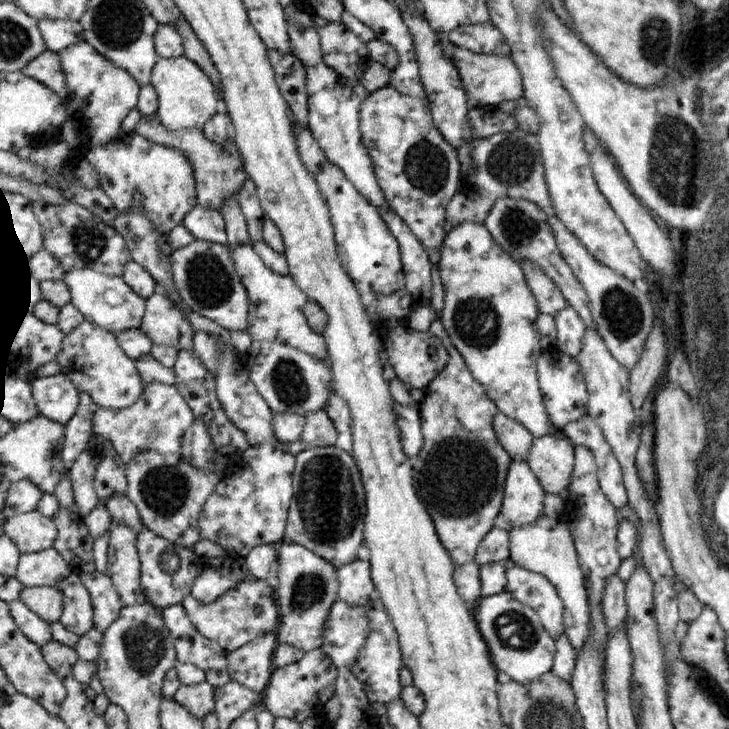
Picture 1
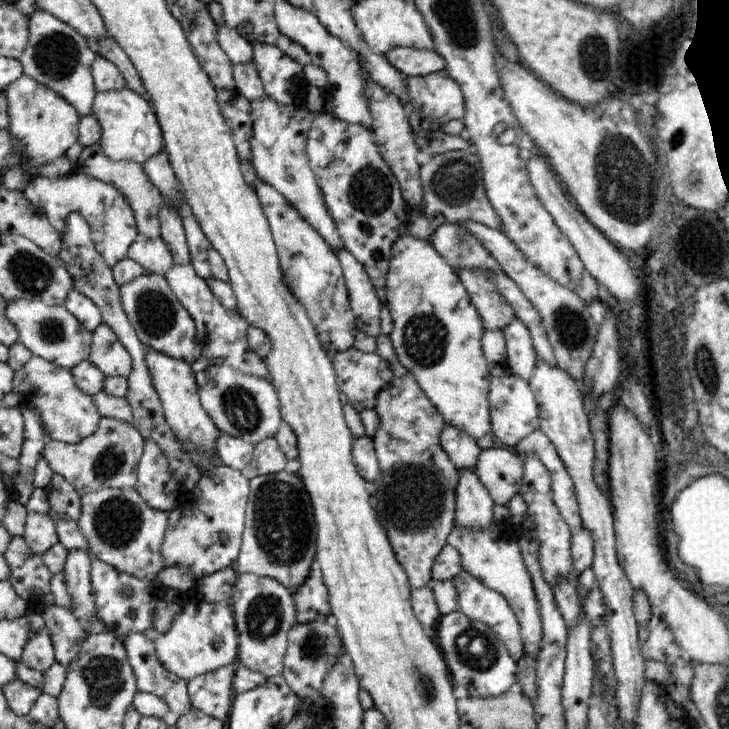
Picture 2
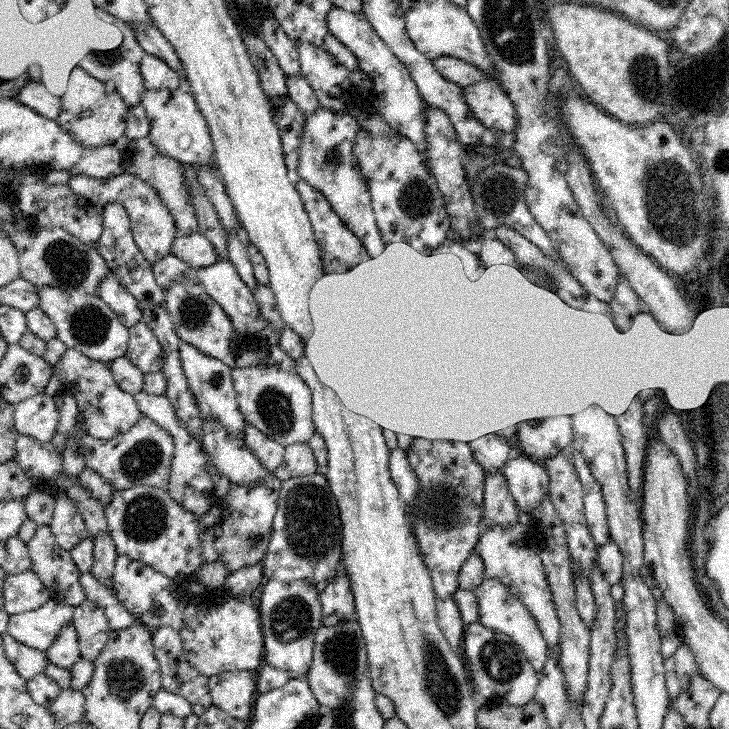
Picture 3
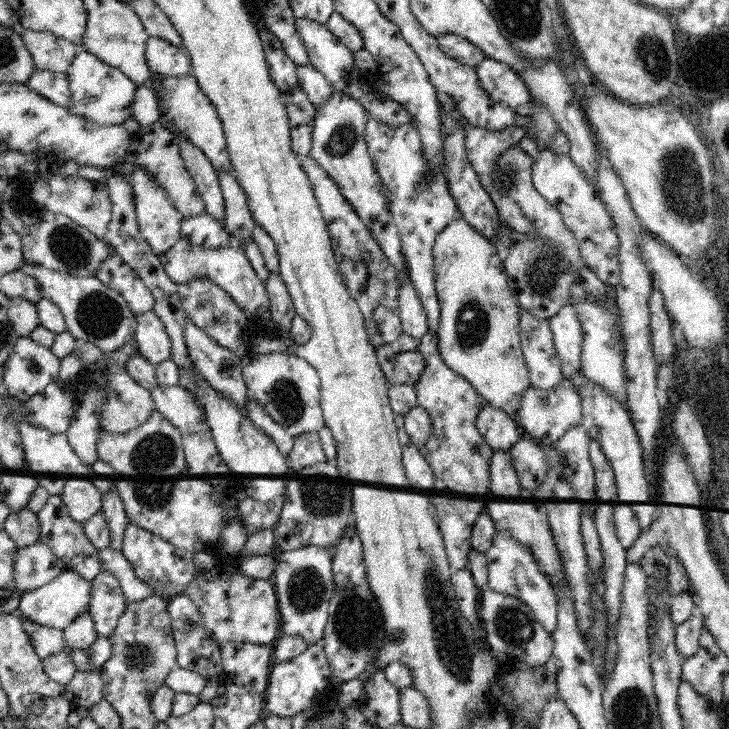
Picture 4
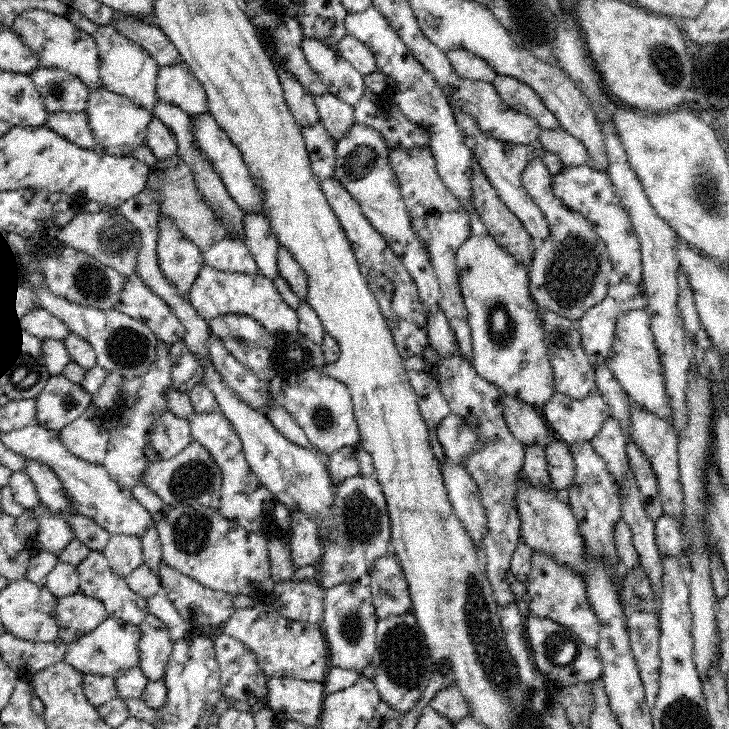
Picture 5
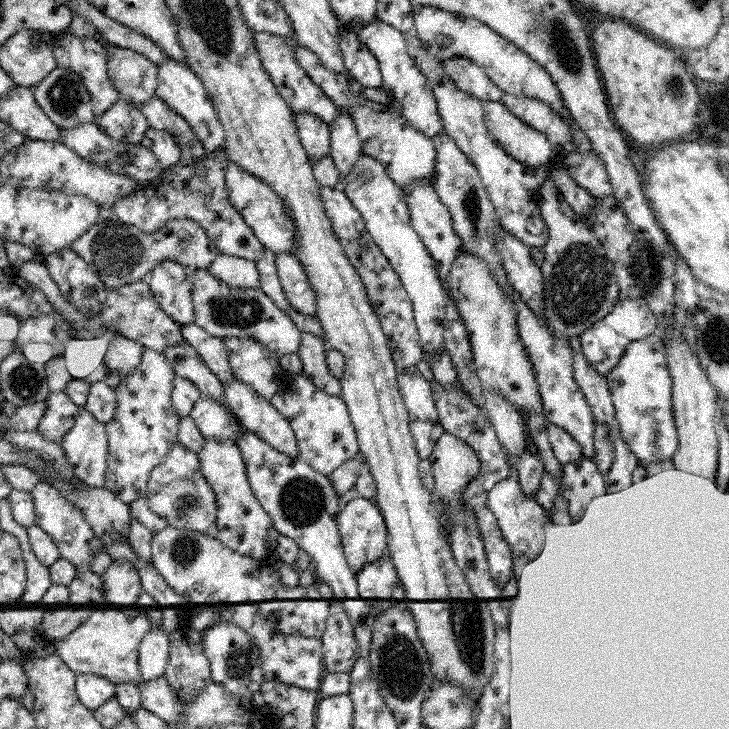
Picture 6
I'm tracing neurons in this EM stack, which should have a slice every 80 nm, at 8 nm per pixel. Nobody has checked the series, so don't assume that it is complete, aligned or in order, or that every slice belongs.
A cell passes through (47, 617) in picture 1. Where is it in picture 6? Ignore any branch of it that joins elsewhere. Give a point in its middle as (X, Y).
(107, 645)

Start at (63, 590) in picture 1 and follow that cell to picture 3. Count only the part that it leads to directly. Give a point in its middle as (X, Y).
(66, 652)

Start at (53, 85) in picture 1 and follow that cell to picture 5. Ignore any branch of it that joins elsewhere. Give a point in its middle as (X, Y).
(75, 127)

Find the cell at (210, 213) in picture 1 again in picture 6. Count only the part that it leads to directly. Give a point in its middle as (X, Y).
(239, 273)

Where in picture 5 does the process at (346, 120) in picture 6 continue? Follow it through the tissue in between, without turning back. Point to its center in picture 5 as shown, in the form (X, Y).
(336, 117)

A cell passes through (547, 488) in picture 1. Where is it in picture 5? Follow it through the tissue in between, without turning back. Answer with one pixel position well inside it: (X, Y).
(560, 463)

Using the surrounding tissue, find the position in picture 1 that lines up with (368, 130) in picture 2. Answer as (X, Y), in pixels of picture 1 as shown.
(430, 105)

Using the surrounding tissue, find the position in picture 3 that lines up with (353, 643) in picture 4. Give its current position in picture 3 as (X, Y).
(343, 672)

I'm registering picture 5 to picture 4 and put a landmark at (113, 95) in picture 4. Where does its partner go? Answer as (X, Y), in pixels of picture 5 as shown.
(126, 132)

